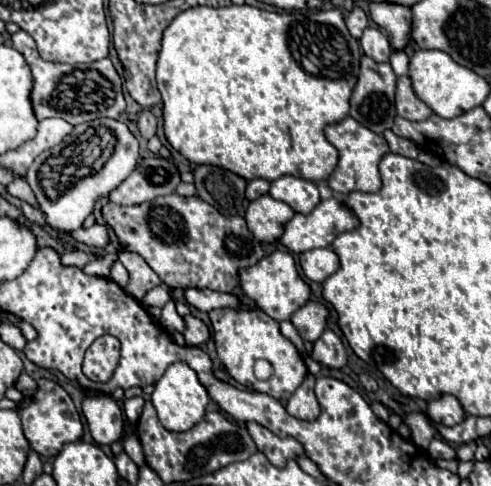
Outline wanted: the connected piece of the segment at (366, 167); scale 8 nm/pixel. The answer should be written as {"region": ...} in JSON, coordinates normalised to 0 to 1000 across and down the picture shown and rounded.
{"region":[[[713,239],[705,247],[688,251],[688,255],[668,259],[660,272],[664,272],[668,292],[680,305],[688,305],[688,313],[692,313],[688,342],[676,354],[676,362],[668,366],[668,383],[684,399],[713,399],[721,391],[733,391],[733,395],[770,395],[778,387],[778,370],[774,370],[774,354],[770,354],[770,333],[778,329],[778,321],[786,313],[794,313],[790,292],[782,288],[782,280],[749,267],[745,259],[733,259]]]}

